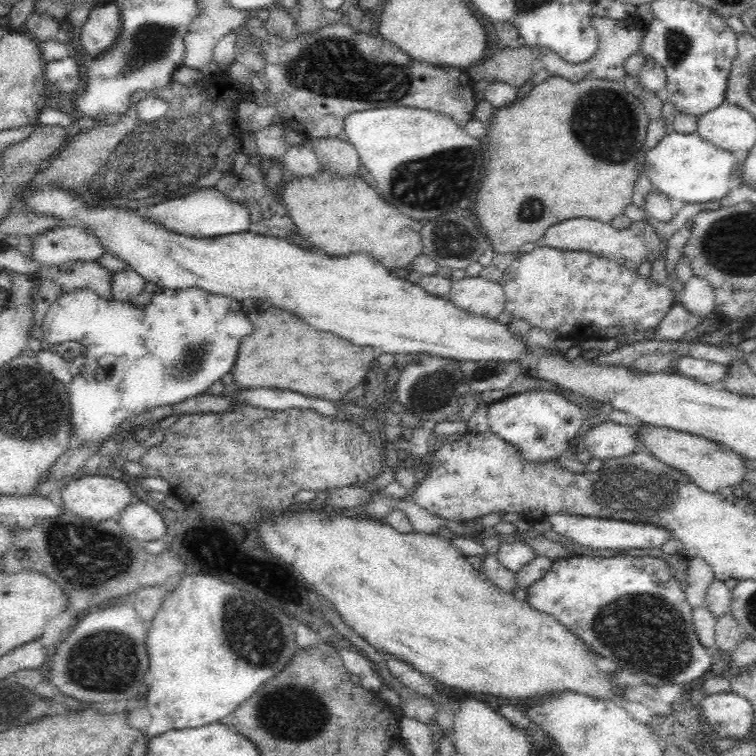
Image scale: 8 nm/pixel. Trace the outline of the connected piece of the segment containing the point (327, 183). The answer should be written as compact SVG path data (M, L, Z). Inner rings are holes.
M322 169L312 178L294 177L284 186L282 204L288 212L292 223L296 225L300 237L310 242L315 250L336 256L349 256L353 253L367 253L381 262L389 271L408 269L412 261L424 255L421 228L424 223L401 214L392 204L385 202L375 188L366 184L359 176L356 178L335 178L330 171Z

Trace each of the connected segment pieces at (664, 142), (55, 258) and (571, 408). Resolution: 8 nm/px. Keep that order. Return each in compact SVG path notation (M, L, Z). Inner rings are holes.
M668 132L647 152L643 172L662 195L674 203L718 202L737 184L740 161L727 150L704 140L697 132Z
M59 225L36 234L30 258L40 266L58 266L66 262L92 262L105 254L100 242L84 228Z
M531 390L502 397L488 404L489 430L513 444L524 460L536 464L557 461L564 453L576 453L575 442L582 433L582 410L553 391Z

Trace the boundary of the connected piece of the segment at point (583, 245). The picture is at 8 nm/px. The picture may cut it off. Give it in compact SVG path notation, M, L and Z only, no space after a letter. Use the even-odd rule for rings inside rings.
M570 218L549 226L543 234L544 244L549 248L585 251L600 257L610 258L628 268L637 268L642 260L654 261L665 250L658 234L648 222L634 222L628 230L616 230L610 223L590 218Z

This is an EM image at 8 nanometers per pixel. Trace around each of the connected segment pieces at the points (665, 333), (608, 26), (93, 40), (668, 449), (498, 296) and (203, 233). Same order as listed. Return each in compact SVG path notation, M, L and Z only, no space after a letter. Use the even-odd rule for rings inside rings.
M678 302L672 305L667 313L663 322L656 328L653 337L646 339L679 341L684 337L684 334L688 334L690 330L701 324L699 318Z
M594 15L591 23L599 38L597 51L592 55L592 58L578 64L570 64L550 49L541 48L536 51L535 57L544 64L544 69L548 71L549 76L560 76L572 83L584 79L606 79L620 82L625 80L628 73L624 69L624 62L632 54L641 53L640 47L645 37L646 25L635 15L618 20Z
M114 3L94 6L79 32L79 46L92 58L108 50L120 34L120 11Z
M637 422L636 441L639 442L641 450L650 453L665 466L670 466L682 474L688 475L688 479L694 482L706 493L718 493L720 488L737 486L742 482L746 473L744 458L729 449L726 445L708 440L707 438L680 432L668 427L652 426L644 422Z
M466 276L462 279L451 279L451 291L449 292L448 301L452 301L452 304L462 310L466 314L472 314L482 318L494 319L498 317L504 311L504 291L502 285L499 282L492 282L479 277Z
M214 187L195 190L187 196L160 202L154 206L143 208L148 219L160 223L164 228L195 238L210 238L227 234L238 234L252 229L252 213L245 204L239 204L216 191Z

